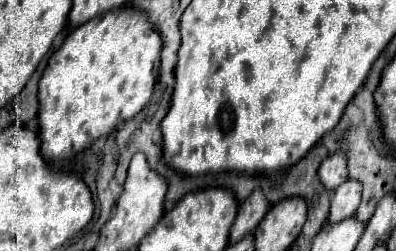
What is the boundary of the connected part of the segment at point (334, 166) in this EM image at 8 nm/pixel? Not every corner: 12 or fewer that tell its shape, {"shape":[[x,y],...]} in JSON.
{"shape":[[334,152],[320,168],[320,182],[336,190],[348,180],[346,152]]}

